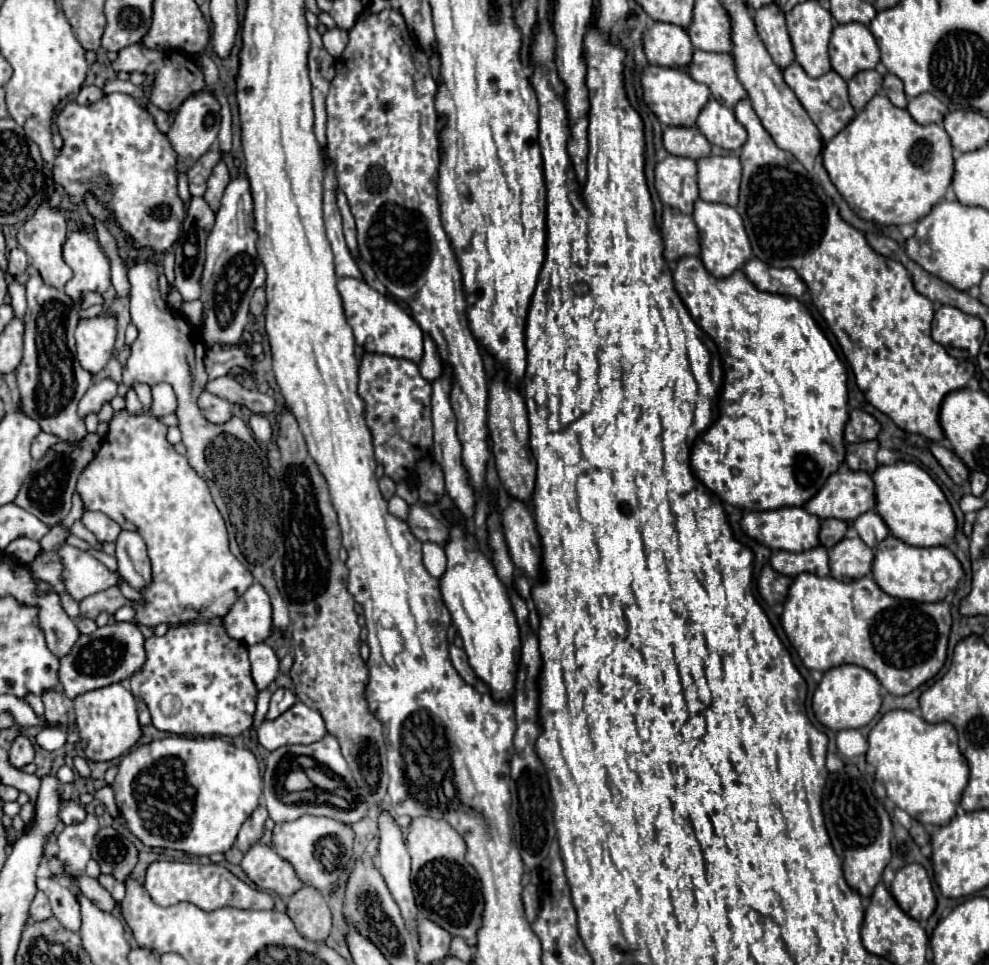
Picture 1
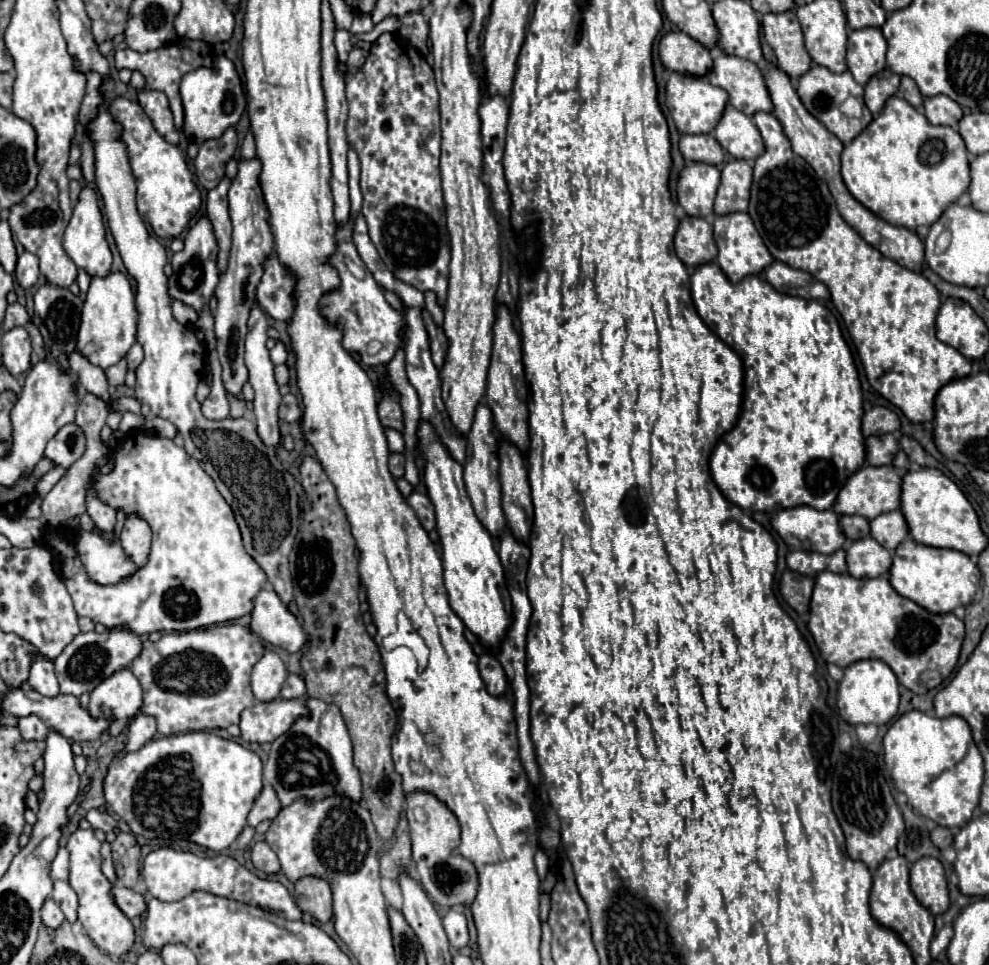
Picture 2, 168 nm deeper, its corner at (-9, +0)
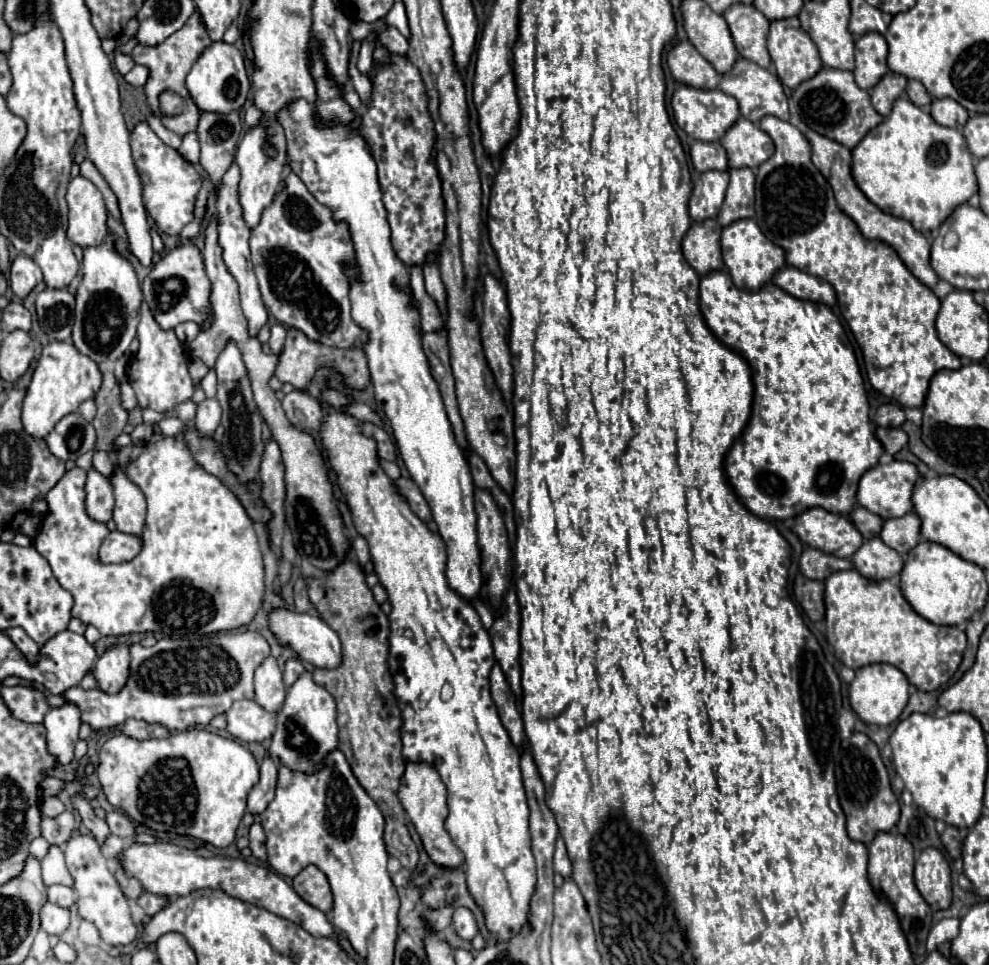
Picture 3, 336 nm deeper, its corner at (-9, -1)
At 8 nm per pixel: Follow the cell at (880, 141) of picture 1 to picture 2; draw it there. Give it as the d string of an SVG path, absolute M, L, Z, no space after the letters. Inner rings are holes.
M891 96L879 116L849 144L841 154L841 174L849 192L873 214L889 224L915 230L917 226L931 226L939 220L943 210L953 204L969 188L969 154L965 142L951 126L933 126L925 114L917 112L901 96Z

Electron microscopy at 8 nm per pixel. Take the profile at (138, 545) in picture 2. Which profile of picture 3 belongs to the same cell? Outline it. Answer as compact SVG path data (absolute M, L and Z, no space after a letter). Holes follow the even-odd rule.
M123 469L115 471L111 479L115 493L115 511L113 521L117 523L117 531L141 537L145 527L145 497L135 483L131 483Z

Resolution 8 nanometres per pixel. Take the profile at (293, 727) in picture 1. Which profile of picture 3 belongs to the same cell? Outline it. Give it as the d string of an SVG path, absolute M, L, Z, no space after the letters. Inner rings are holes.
M249 699L235 701L225 715L227 715L227 731L235 739L245 743L251 743L251 741L261 743L265 739L271 739L275 731L277 713L265 711L255 701L249 701Z

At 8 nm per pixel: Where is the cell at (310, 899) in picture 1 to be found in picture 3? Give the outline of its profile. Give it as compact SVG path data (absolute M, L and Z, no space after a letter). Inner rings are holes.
M313 865L305 867L295 879L293 879L293 889L295 893L307 901L309 905L317 907L323 913L329 913L333 907L333 897L329 889L327 877Z

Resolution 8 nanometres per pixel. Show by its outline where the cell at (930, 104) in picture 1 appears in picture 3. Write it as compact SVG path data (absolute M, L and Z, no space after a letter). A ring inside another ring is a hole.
M943 97L943 99L933 99L933 103L931 103L931 117L939 125L953 127L953 129L961 131L963 125L967 123L969 115L957 101L953 101L949 97Z

